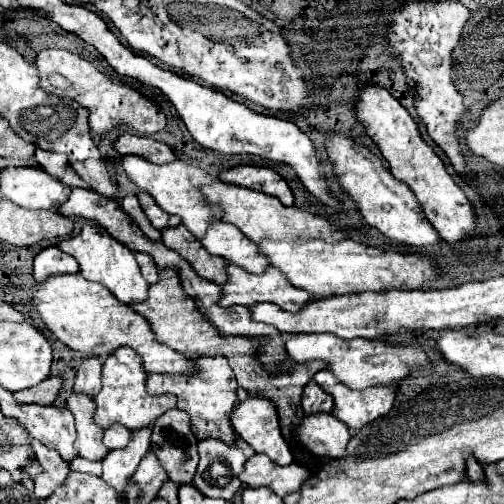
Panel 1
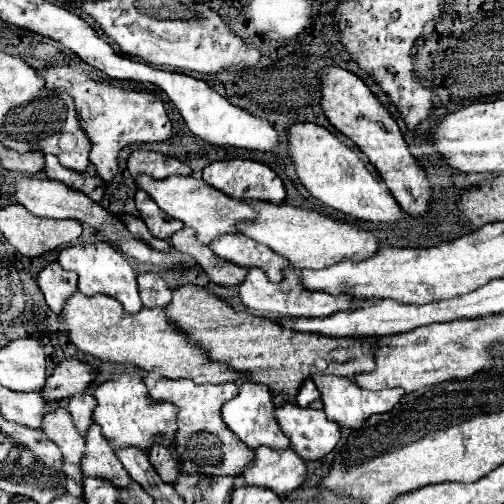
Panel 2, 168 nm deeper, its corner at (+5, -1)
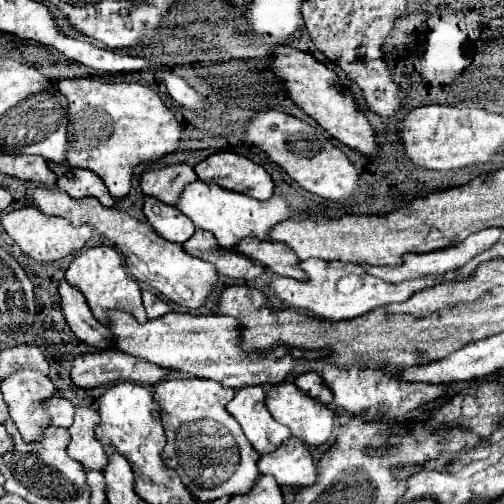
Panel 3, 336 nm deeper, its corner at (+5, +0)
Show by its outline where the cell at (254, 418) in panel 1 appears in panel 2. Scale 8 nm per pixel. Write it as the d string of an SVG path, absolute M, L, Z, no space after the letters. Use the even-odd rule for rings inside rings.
M244 382L240 386L238 396L222 406L222 420L252 450L256 450L258 446L270 446L274 450L290 448L290 440L278 428L278 422L276 422L276 416L274 416L274 404L272 404L270 392L264 384Z

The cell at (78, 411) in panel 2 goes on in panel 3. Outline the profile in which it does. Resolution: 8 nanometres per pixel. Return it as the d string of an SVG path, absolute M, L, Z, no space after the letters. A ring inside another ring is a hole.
M78 405L74 423L68 429L70 437L72 437L72 441L68 445L68 455L72 459L80 461L86 469L104 471L108 457L104 455L104 449L94 435L96 425L98 425L98 413L86 405Z

